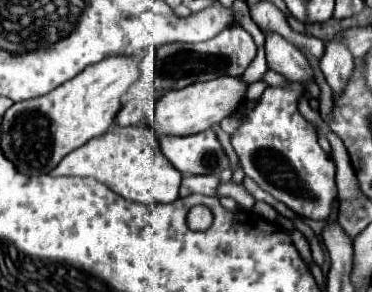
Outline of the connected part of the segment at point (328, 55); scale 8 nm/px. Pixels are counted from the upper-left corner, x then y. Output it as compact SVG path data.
M340 34L326 44L326 52L320 60L320 68L326 76L326 82L332 88L332 94L338 96L344 92L344 88L350 82L350 76L354 72L354 60L352 56L348 56L348 50L342 48L340 44Z

